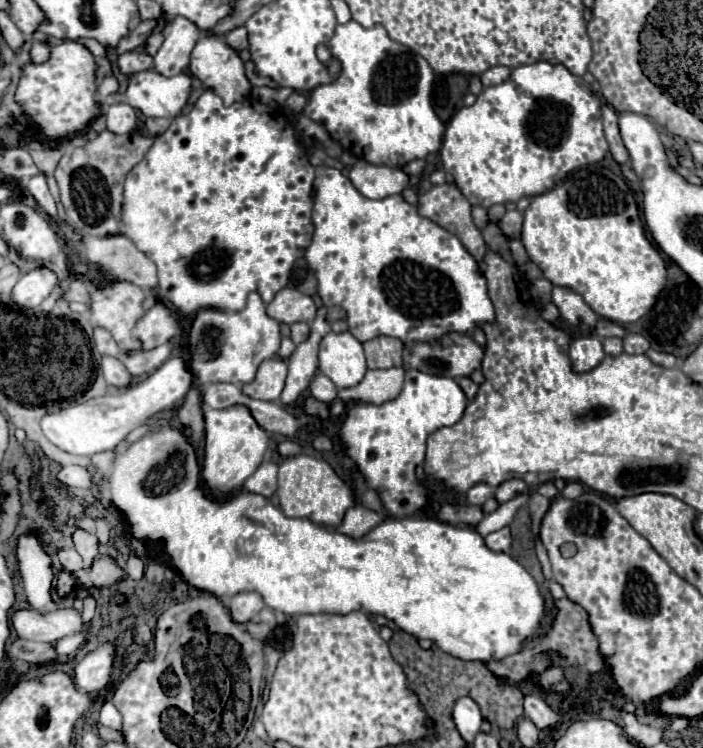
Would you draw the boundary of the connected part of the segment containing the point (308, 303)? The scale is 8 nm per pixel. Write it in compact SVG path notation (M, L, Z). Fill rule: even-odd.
M283 288L267 304L267 314L273 320L291 326L295 322L313 322L317 308L311 296L301 294L297 288Z

